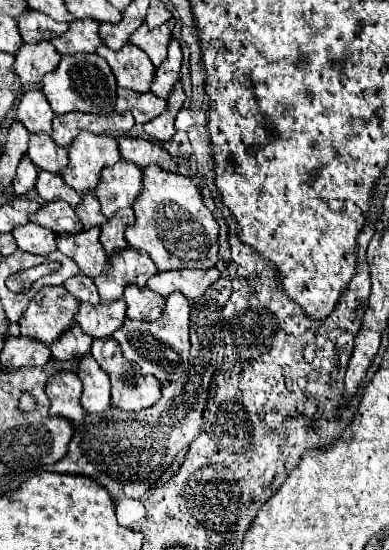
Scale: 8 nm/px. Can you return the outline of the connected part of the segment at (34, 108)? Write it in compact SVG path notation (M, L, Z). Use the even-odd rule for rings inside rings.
M40 91L24 93L16 107L16 115L30 133L52 135L54 111L48 107L48 99L44 99L44 95Z

